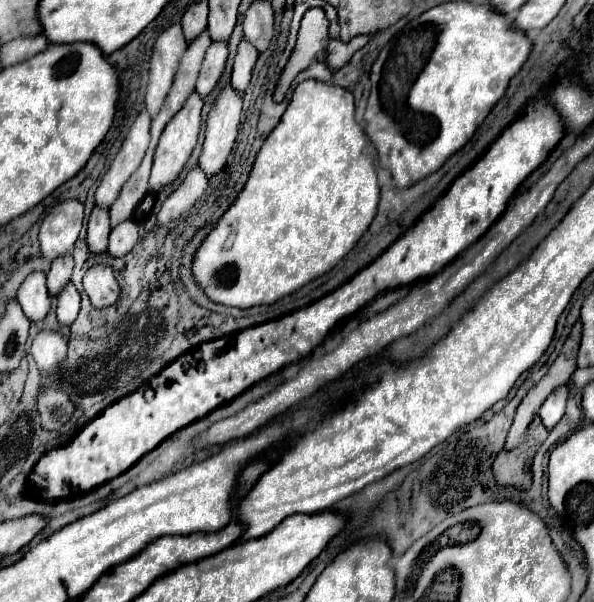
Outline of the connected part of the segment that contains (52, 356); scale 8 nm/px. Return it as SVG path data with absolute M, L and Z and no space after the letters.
M41 330L35 336L35 340L29 348L29 354L33 356L33 360L37 362L41 372L49 372L59 362L65 360L67 342L69 342L69 338L57 330Z

